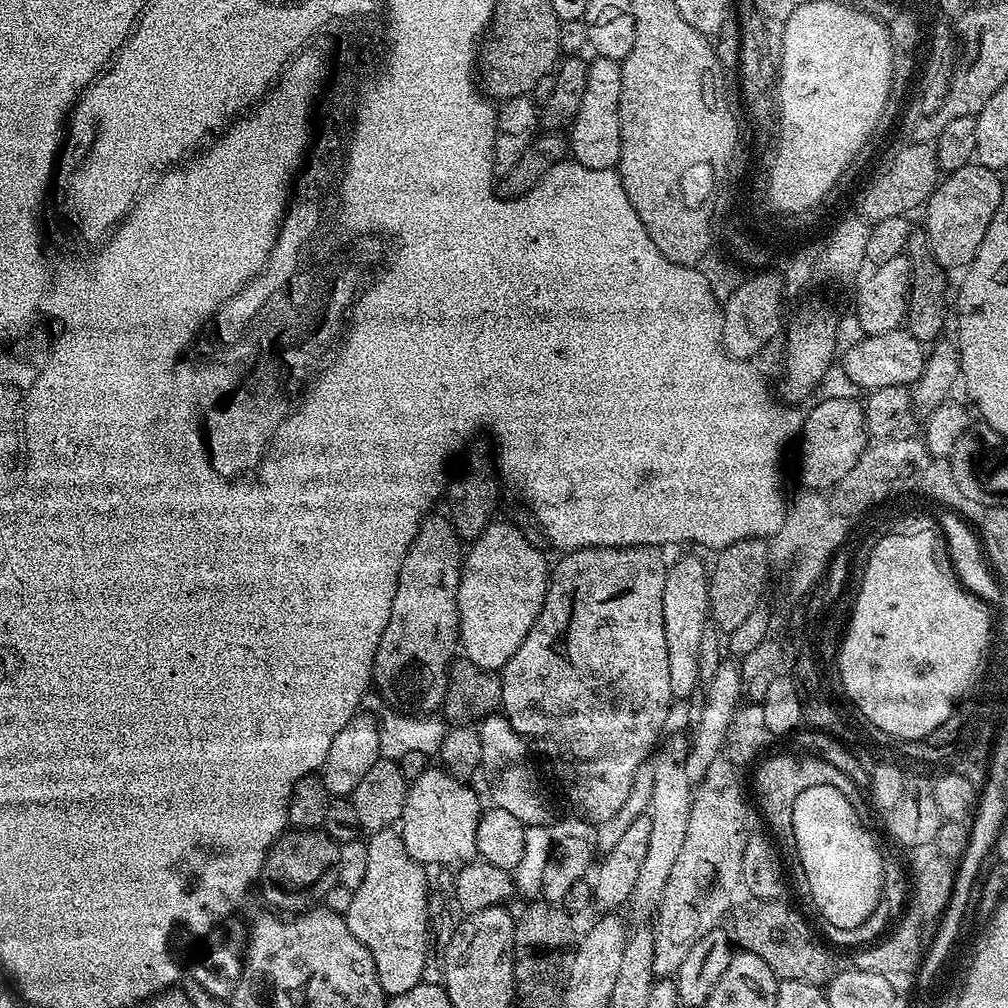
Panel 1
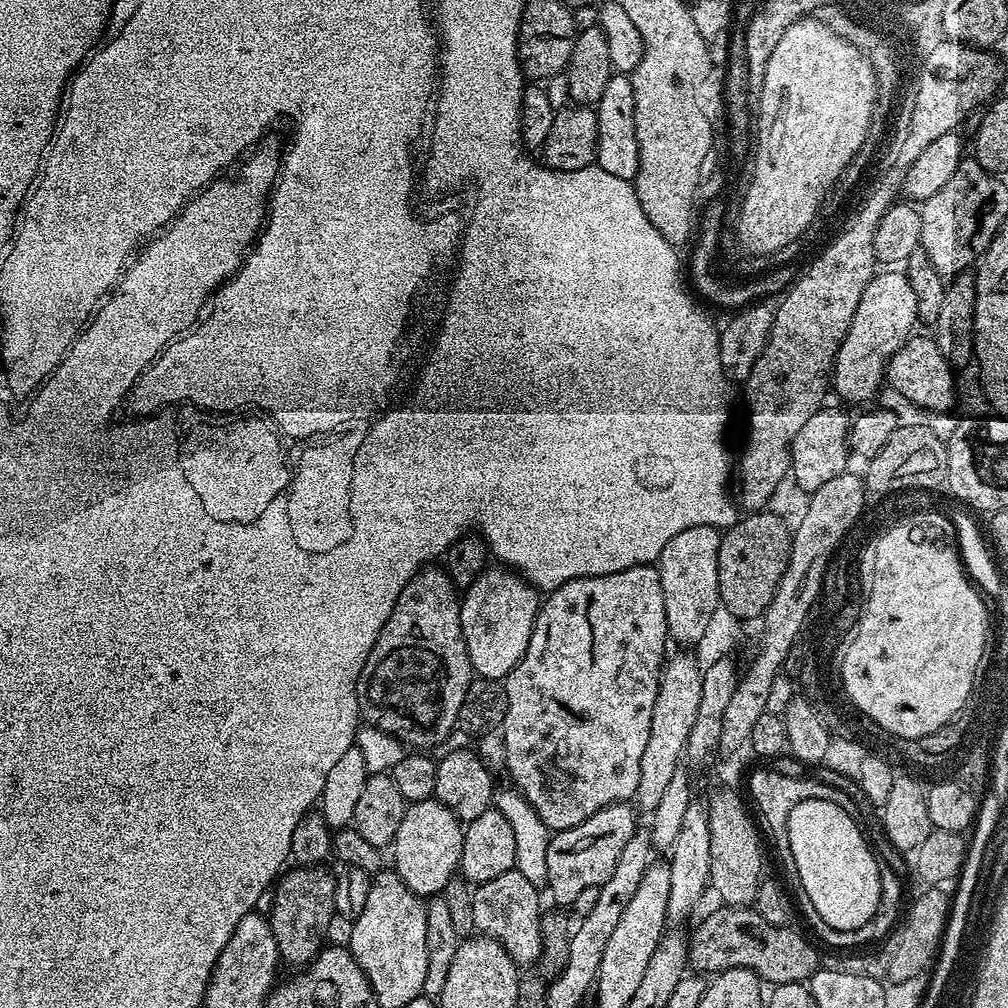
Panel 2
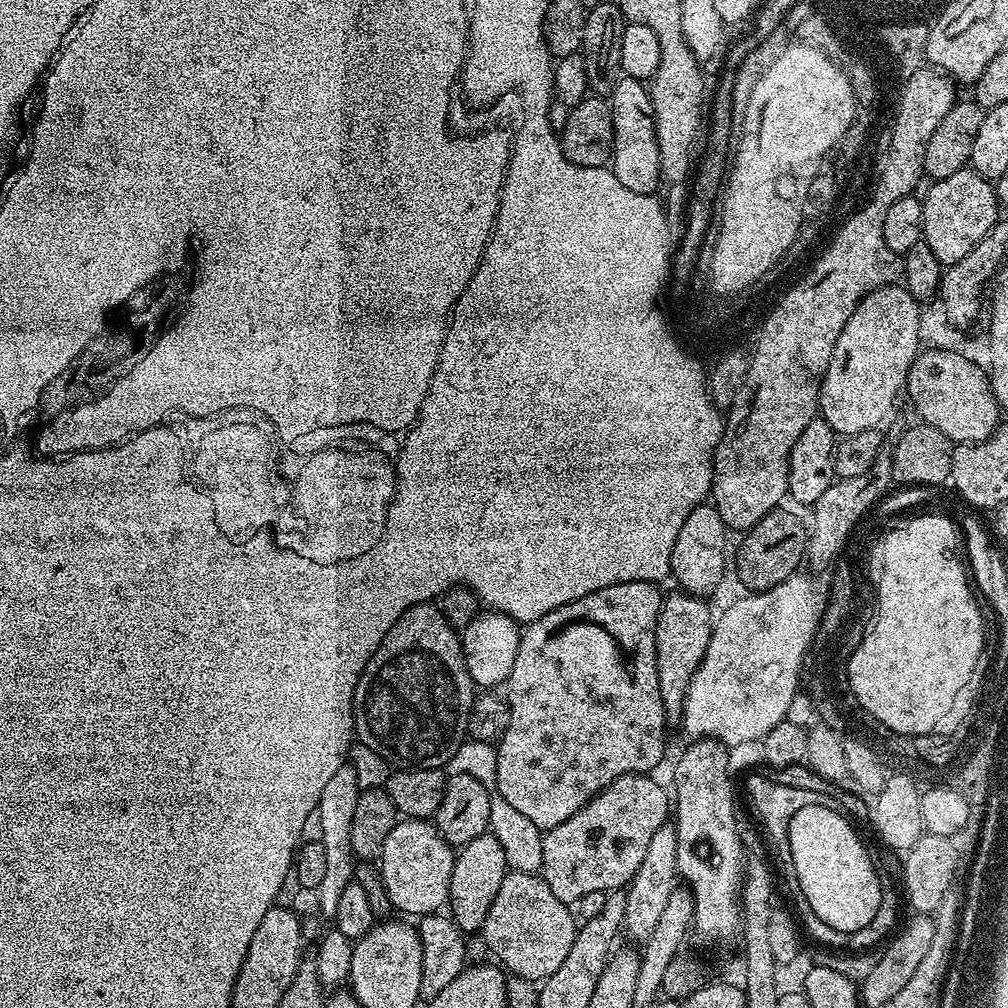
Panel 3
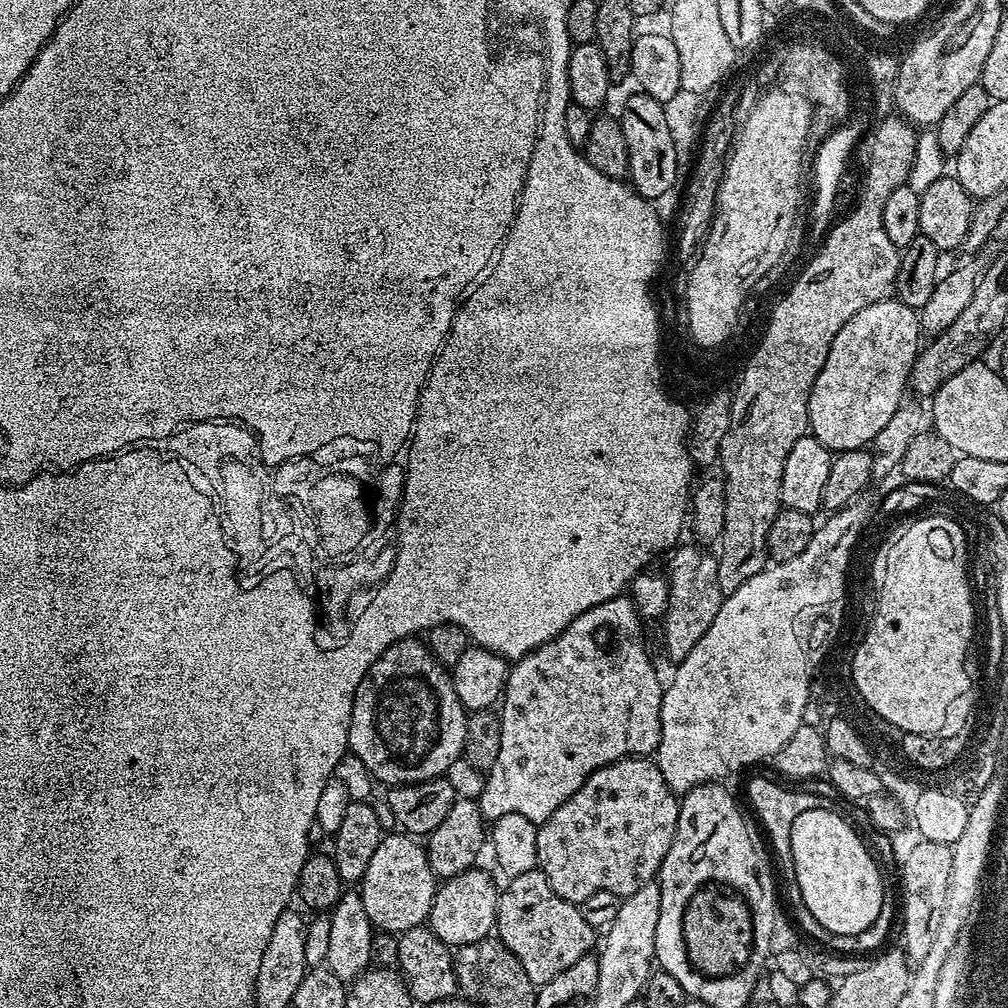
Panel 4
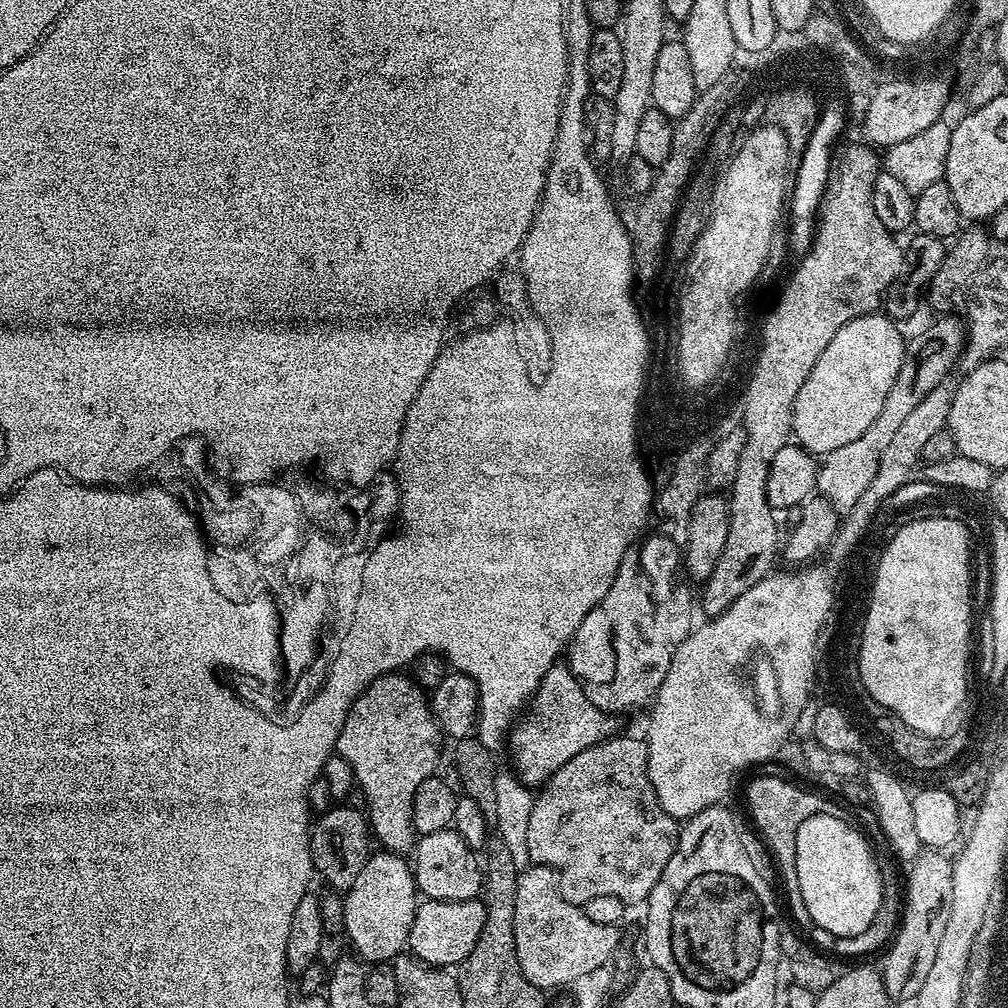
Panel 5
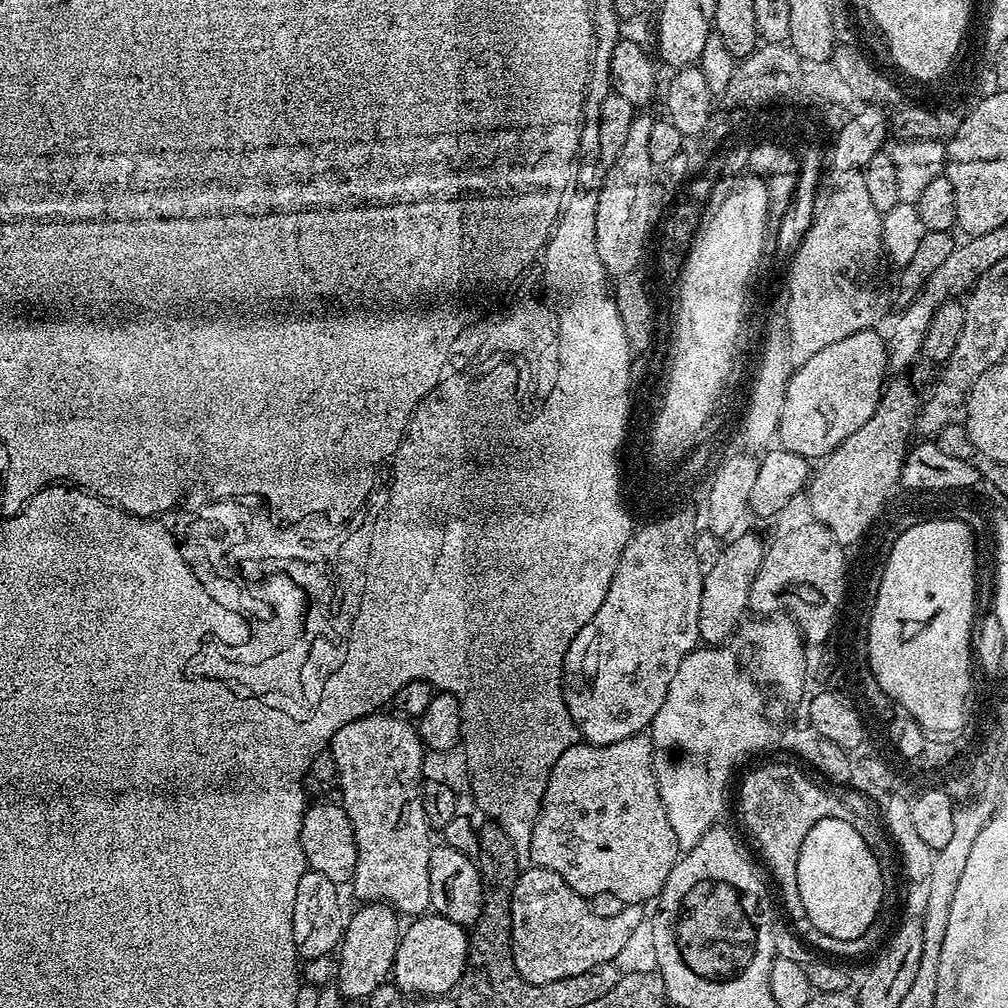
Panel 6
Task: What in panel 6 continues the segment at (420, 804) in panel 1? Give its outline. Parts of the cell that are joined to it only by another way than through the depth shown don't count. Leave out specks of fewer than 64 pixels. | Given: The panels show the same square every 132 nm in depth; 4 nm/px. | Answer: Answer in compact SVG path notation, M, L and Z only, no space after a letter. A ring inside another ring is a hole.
M364 902L359 906L361 908L353 916L351 913L347 917L344 935L338 945L340 965L336 968L341 994L357 1002L363 1001L392 976L392 964L396 961L396 948L402 935L401 917L392 905Z

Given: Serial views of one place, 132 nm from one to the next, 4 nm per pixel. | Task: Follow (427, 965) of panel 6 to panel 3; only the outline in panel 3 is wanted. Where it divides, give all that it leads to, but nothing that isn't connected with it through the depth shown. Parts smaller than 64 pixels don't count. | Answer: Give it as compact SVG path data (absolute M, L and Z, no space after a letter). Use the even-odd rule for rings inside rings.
M491 831L474 838L474 842L459 845L454 870L450 874L448 904L450 915L461 932L479 933L483 929L486 914L490 914L490 904L494 902L494 894L498 894L498 886L502 886L502 878L508 871L510 869L506 862L506 853L502 850L502 842Z

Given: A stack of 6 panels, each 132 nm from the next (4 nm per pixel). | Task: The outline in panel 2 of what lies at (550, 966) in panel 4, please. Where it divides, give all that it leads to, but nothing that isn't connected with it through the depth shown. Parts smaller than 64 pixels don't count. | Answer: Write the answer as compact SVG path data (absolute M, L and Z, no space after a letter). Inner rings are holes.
M518 871L498 874L490 882L479 885L472 896L472 924L477 933L494 938L510 954L517 966L535 965L544 948L544 936L540 933L542 907L537 885L530 883Z

